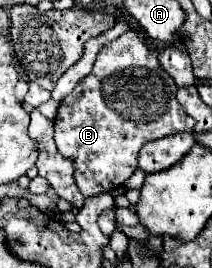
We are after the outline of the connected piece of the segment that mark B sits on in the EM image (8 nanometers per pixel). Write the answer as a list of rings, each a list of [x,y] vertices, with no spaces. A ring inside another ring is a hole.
[[[126,31],[98,51],[92,73],[84,77],[60,103],[58,115],[54,119],[54,139],[58,151],[74,161],[74,179],[84,197],[92,197],[124,185],[124,181],[138,169],[136,155],[144,143],[184,131],[194,131],[194,119],[180,107],[176,91],[178,87],[174,79],[160,67],[156,55],[146,47],[136,31]]]

